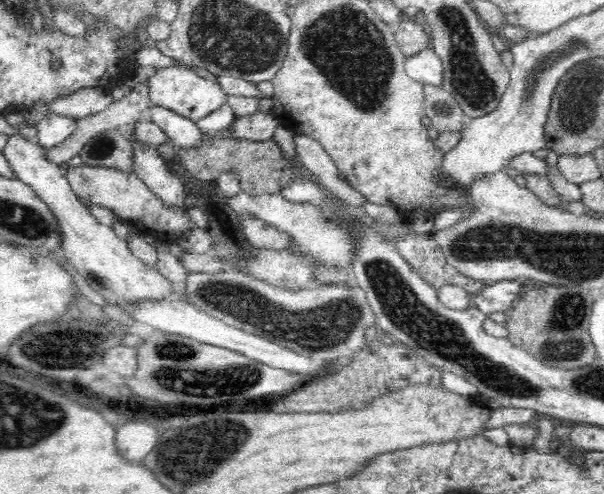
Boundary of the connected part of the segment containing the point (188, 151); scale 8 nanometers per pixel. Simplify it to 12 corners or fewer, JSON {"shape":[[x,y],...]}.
{"shape":[[206,136],[180,148],[191,177],[238,172],[241,191],[278,194],[292,181],[273,139]]}

